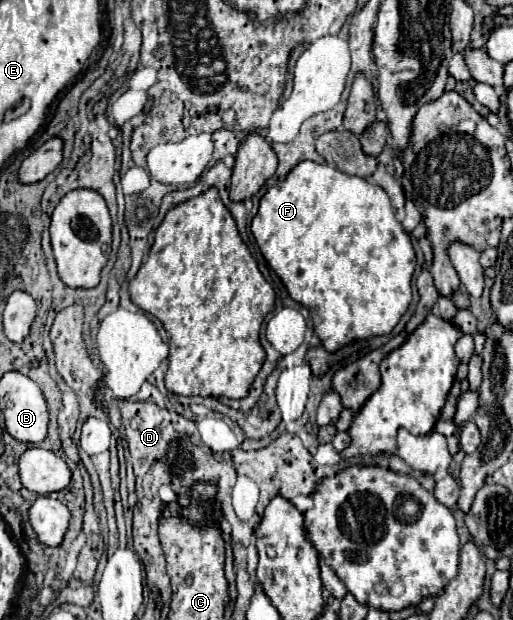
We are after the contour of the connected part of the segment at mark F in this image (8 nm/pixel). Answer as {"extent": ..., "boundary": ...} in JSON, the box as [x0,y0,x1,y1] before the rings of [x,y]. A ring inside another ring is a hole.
{"extent":[250,160,416,352],"boundary":[[[304,160],[264,194],[250,230],[260,252],[284,282],[292,300],[310,310],[314,332],[328,352],[352,340],[390,334],[410,306],[410,280],[416,268],[410,234],[396,220],[388,194],[360,176],[344,174],[334,164]]]}

